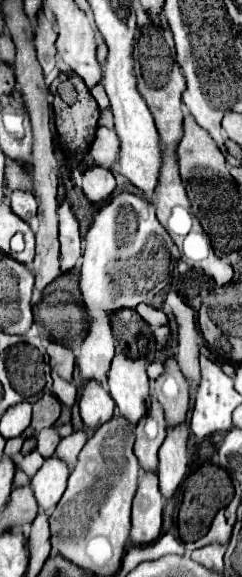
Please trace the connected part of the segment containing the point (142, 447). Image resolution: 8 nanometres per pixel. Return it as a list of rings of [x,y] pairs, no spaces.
[[[152,399],[148,415],[136,425],[136,443],[134,443],[134,453],[136,453],[144,473],[154,473],[156,471],[156,467],[158,467],[156,453],[158,453],[164,437],[166,437],[164,411]]]

